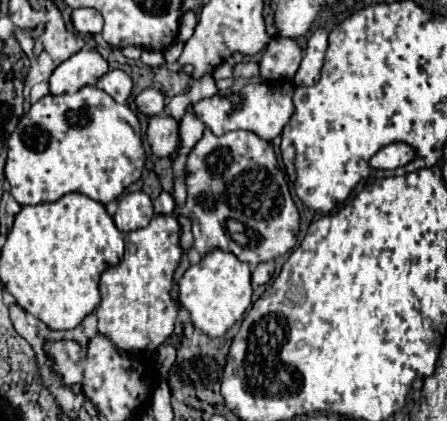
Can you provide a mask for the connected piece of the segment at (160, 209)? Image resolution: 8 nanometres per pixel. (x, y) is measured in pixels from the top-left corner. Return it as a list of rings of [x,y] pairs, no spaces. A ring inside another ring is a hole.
[[[163,191],[163,193],[153,201],[153,207],[155,207],[155,215],[171,215],[173,209],[175,209],[175,201],[173,201],[171,193]]]

